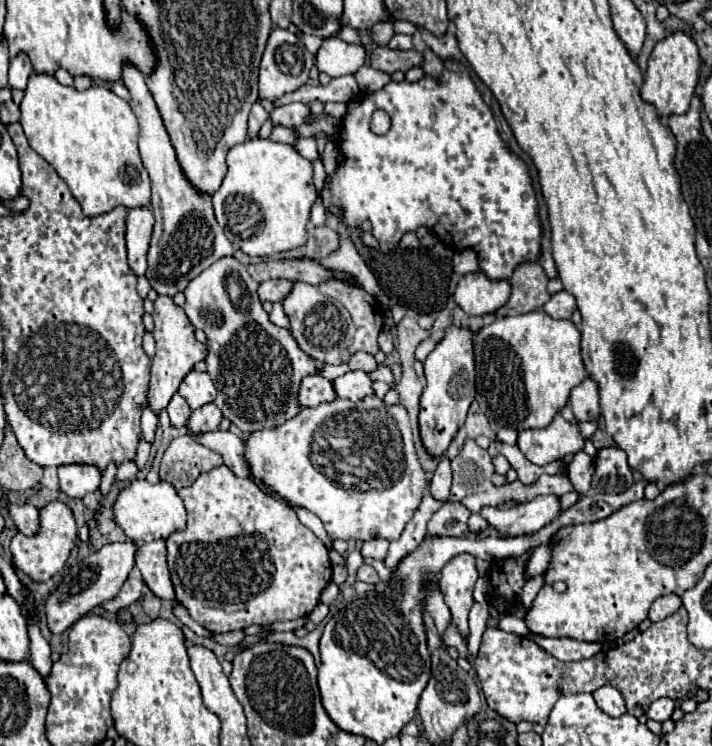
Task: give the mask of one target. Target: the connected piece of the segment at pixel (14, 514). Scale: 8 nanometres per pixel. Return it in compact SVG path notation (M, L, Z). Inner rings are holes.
M9 504L9 514L11 514L13 524L17 526L17 530L23 532L25 536L35 536L39 532L41 520L39 520L39 510L35 506Z

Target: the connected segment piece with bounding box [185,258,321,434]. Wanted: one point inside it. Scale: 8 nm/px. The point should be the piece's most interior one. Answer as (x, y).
(256, 366)

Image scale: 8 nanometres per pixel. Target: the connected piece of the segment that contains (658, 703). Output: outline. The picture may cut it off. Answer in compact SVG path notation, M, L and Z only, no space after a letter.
M659 698L659 700L655 700L655 702L649 706L647 718L657 720L657 722L665 722L665 720L671 718L673 710L675 710L675 702L673 702L671 698Z

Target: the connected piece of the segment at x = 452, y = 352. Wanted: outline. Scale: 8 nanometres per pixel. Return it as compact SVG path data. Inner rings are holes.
M449 326L445 338L423 362L427 386L421 396L419 432L423 448L431 458L443 456L457 430L463 426L469 404L475 396L475 362L473 362L473 334L465 328Z

